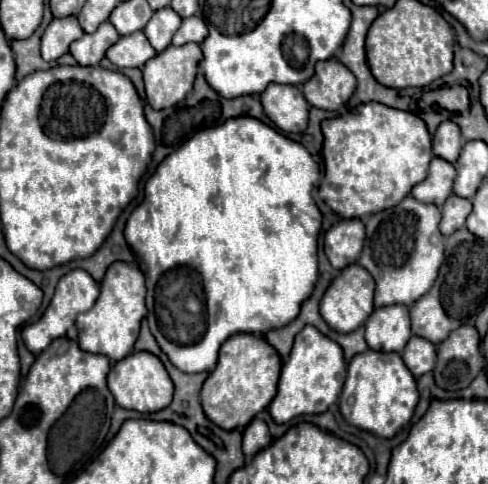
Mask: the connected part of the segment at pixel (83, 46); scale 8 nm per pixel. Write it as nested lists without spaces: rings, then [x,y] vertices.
[[[105,21],[99,25],[95,33],[85,33],[81,39],[71,43],[71,55],[79,65],[97,65],[105,51],[119,39],[119,33],[115,27]]]

